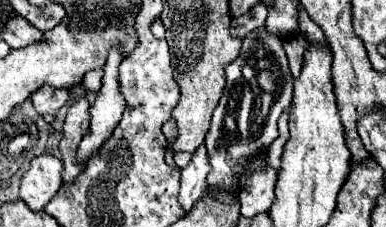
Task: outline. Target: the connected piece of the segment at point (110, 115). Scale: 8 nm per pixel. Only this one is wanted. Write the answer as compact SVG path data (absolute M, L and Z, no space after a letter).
M113 48L109 52L107 64L105 64L105 76L103 76L103 86L97 92L97 100L91 106L91 132L89 136L83 138L79 150L77 150L77 160L85 162L93 152L99 150L99 146L113 134L113 128L123 116L125 110L125 100L119 92L119 82L117 82L117 66L123 60L123 56Z

